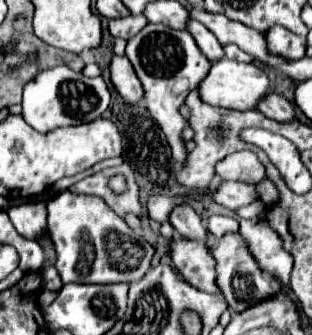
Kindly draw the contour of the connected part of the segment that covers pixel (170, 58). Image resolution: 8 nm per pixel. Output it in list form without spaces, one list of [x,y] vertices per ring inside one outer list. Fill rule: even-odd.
[[[146,24],[144,30],[132,36],[126,46],[126,56],[144,86],[144,102],[148,106],[148,112],[166,134],[166,140],[172,148],[172,158],[178,164],[184,164],[188,152],[182,138],[182,130],[188,126],[188,122],[180,114],[180,106],[184,104],[186,96],[202,82],[202,78],[206,78],[212,62],[200,52],[190,32],[170,30],[162,24]]]

